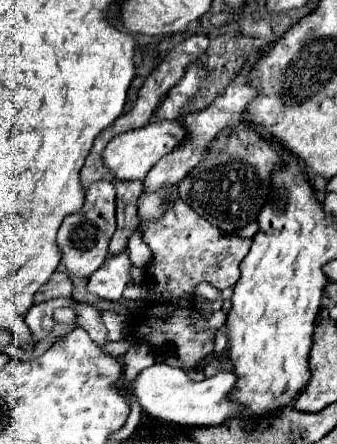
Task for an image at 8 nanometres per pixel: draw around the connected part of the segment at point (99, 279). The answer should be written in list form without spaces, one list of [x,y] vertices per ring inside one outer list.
[[[128,251],[122,255],[114,255],[112,259],[104,261],[104,265],[92,273],[88,281],[88,291],[92,295],[98,295],[108,301],[118,301],[122,297],[122,291],[132,281],[132,261],[128,259]]]

